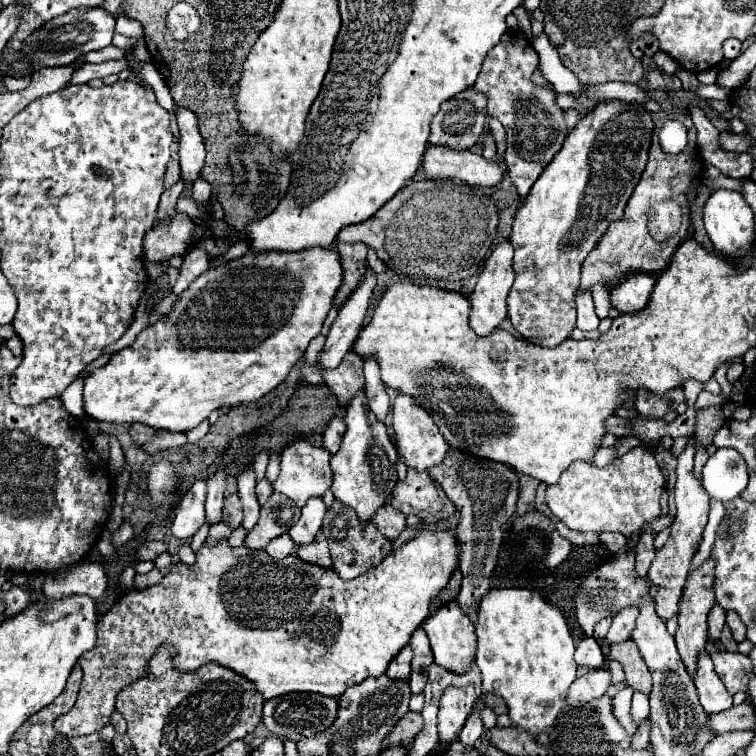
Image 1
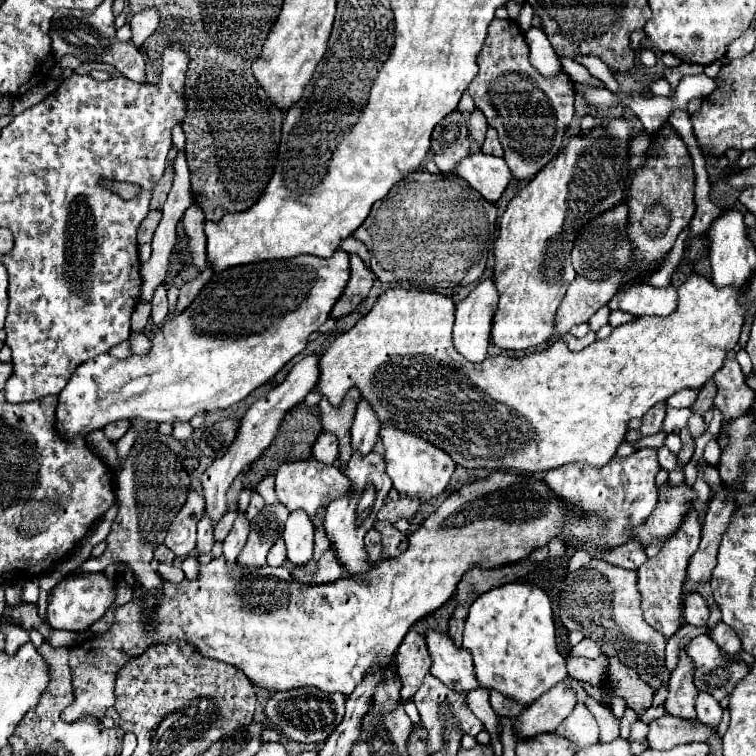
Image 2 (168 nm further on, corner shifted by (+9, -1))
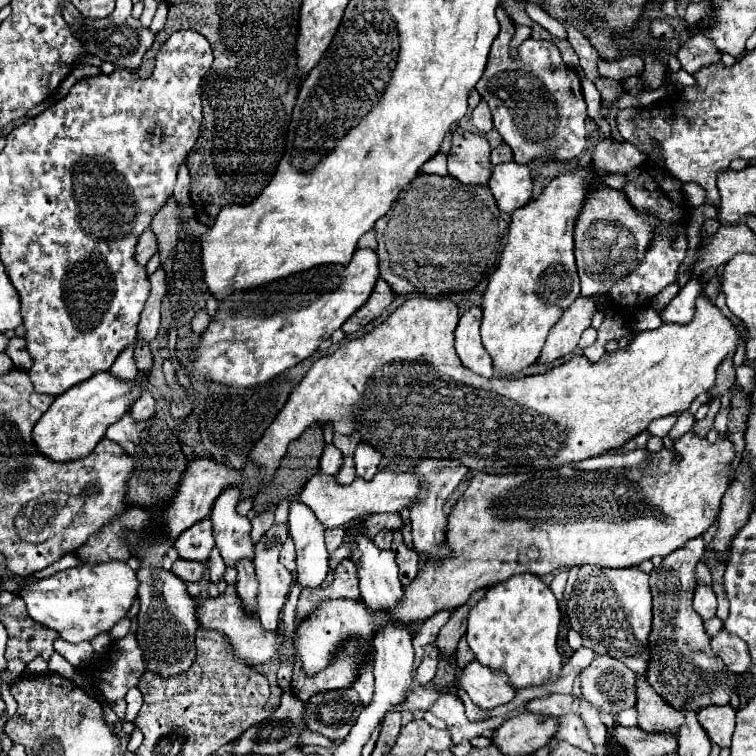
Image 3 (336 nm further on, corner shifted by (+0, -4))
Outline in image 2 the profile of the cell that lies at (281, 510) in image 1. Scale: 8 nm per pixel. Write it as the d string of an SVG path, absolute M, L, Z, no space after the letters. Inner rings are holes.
M282 503L266 505L266 509L262 509L250 525L250 535L238 557L238 563L240 565L264 565L266 553L280 539L280 533L284 531L284 523L288 515L290 511L286 511Z

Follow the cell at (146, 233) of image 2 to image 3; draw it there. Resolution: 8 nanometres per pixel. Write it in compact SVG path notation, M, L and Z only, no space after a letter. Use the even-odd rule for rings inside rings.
M145 230L137 242L137 248L135 248L135 260L145 266L149 262L149 258L155 254L157 250L157 238L151 230Z

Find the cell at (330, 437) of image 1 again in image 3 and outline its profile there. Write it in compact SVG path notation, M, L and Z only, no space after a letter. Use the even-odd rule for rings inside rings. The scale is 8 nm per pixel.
M333 444L325 446L325 450L323 450L323 456L321 456L319 470L321 470L323 474L335 476L335 474L339 472L341 464L343 464L343 454L341 454L341 452L339 452L339 450L337 450Z

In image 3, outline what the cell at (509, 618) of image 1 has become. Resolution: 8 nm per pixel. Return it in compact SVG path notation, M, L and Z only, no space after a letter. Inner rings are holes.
M525 572L487 590L487 594L469 610L465 638L481 664L505 672L511 686L519 690L557 678L563 666L561 654L557 652L559 622L561 612L549 586Z

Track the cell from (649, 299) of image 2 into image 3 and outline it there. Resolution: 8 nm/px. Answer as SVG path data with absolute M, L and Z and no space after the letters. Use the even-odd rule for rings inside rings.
M691 278L683 290L671 300L671 304L661 310L661 320L663 322L675 322L675 324L689 324L695 316L695 302L701 294L703 286L699 278Z

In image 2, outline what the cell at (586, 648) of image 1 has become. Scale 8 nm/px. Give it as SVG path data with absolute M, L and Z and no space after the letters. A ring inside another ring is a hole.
M602 655L598 659L588 659L588 657L568 657L566 661L568 675L578 679L578 681L588 681L596 687L600 687L602 679L608 673L608 659Z

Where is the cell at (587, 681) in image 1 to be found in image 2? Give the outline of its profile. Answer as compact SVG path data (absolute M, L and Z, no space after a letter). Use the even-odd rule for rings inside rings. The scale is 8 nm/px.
M558 683L518 715L514 731L524 739L556 731L576 703L576 691L568 683Z

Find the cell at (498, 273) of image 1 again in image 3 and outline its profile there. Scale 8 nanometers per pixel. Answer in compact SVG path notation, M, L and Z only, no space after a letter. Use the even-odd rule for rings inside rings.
M479 306L467 310L461 316L455 330L455 350L463 366L467 366L475 374L491 378L495 376L495 370L493 370L491 356L481 344L481 336L479 336L481 316L483 316L483 310Z

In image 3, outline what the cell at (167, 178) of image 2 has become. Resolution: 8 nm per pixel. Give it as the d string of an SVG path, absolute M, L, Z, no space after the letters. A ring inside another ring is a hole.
M169 198L169 202L163 206L163 210L159 210L159 214L153 218L151 222L151 230L153 234L157 234L157 252L161 256L161 262L167 260L167 254L171 254L173 246L175 246L175 238L177 238L177 204L175 198Z

